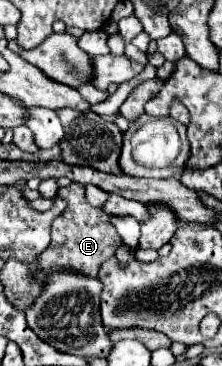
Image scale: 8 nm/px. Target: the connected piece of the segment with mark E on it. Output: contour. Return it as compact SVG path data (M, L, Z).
M71 182L65 188L59 188L57 198L67 202L67 208L61 216L55 218L53 230L51 230L51 244L47 250L39 256L39 264L45 270L53 268L75 268L79 272L85 272L89 276L97 276L99 266L109 260L117 252L117 248L123 246L121 236L117 236L117 230L109 224L109 216L101 208L93 208L83 194L83 186L77 182Z

